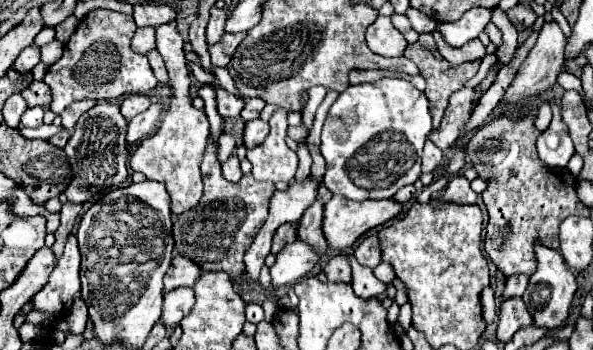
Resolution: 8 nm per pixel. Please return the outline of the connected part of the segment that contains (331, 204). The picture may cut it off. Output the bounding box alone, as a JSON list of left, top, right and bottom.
[323,196,403,250]

